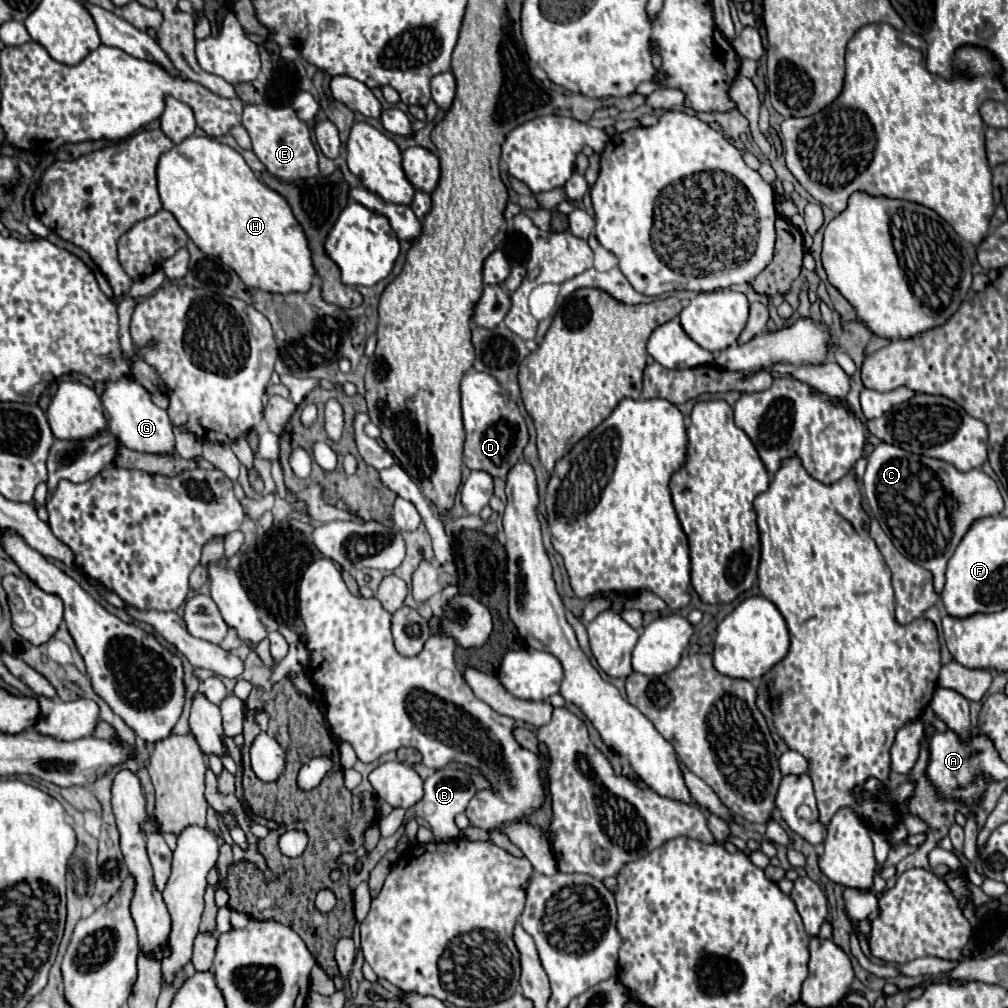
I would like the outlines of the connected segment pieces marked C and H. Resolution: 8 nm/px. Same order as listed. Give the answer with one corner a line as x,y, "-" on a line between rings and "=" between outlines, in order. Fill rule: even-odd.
886,442
872,450
862,480
866,500
880,528
900,554
932,572
936,592
944,588
946,564
970,524
978,518
1000,514
1004,508
996,482
980,468
964,474
952,464
916,456
=
202,136
188,138
158,162
162,206
172,212
192,242
230,266
246,286
264,292
308,292
316,270
308,238
286,198
268,188
230,146

